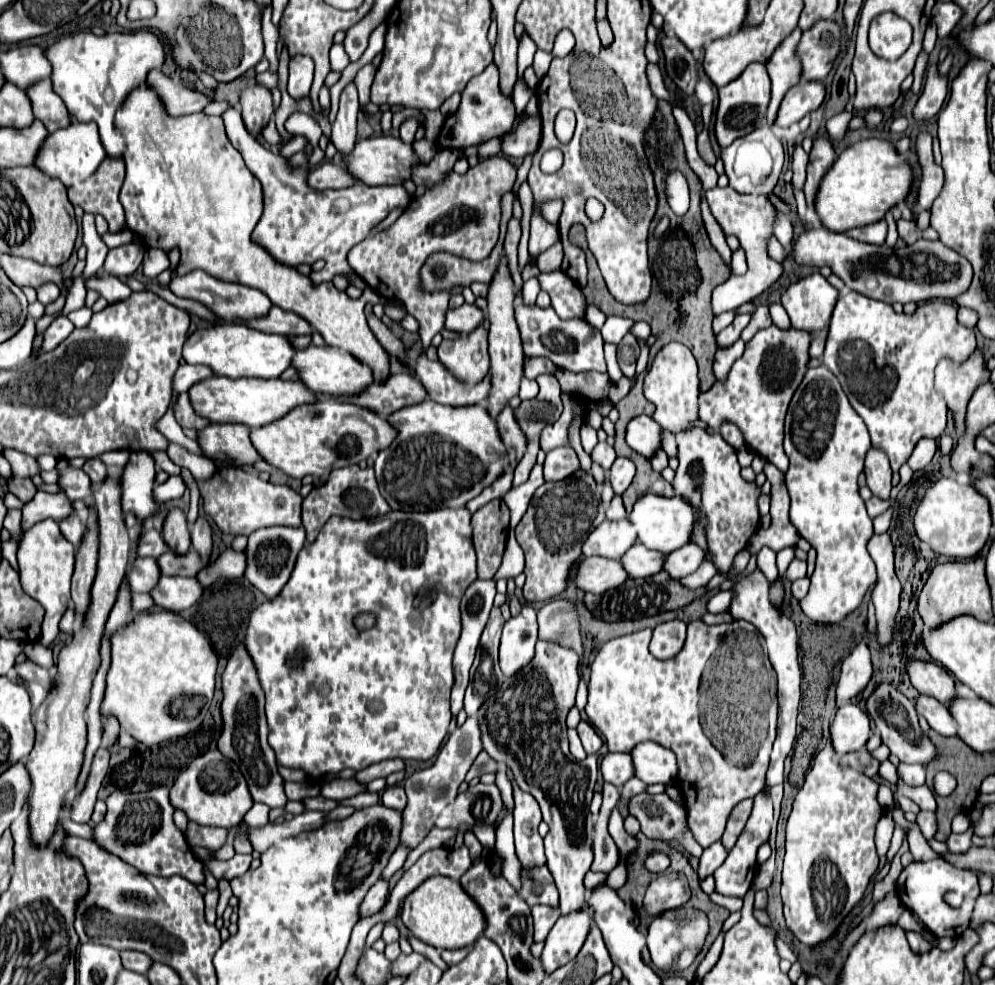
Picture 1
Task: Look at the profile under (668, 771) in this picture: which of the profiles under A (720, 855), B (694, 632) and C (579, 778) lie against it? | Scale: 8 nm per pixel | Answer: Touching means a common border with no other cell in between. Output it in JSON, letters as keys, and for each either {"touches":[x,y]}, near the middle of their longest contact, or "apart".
{"A":"apart","B":{"touches":[663,747]},"C":"apart"}

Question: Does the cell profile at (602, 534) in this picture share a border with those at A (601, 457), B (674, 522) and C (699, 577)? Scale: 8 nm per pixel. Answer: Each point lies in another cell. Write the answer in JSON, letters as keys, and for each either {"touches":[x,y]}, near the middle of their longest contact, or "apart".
{"A":"apart","B":{"touches":[634,529]},"C":"apart"}

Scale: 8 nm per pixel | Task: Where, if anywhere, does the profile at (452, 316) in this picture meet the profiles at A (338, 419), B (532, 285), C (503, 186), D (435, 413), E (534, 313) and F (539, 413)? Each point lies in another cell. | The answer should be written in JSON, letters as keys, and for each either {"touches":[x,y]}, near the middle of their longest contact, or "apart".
{"A":"apart","B":"apart","C":{"touches":[444,316]},"D":"apart","E":"apart","F":"apart"}

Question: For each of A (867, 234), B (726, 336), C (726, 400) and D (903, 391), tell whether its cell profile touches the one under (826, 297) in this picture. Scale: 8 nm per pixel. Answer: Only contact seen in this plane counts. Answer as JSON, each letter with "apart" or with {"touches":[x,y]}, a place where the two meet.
{"A":"apart","B":"apart","C":{"touches":[802,329]},"D":{"touches":[832,310]}}

